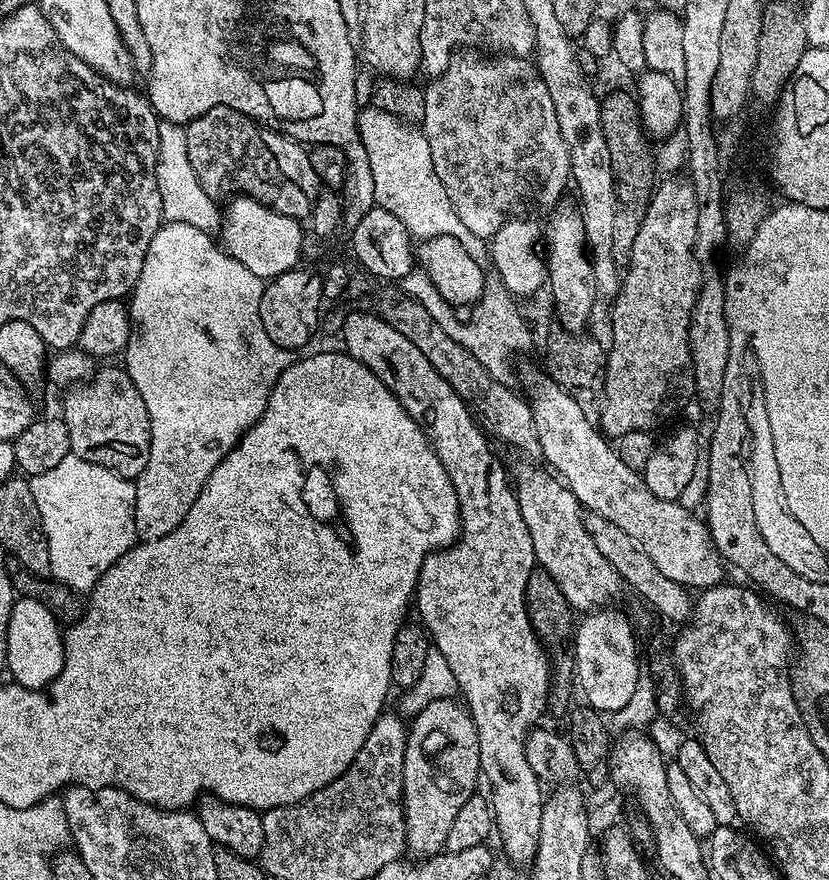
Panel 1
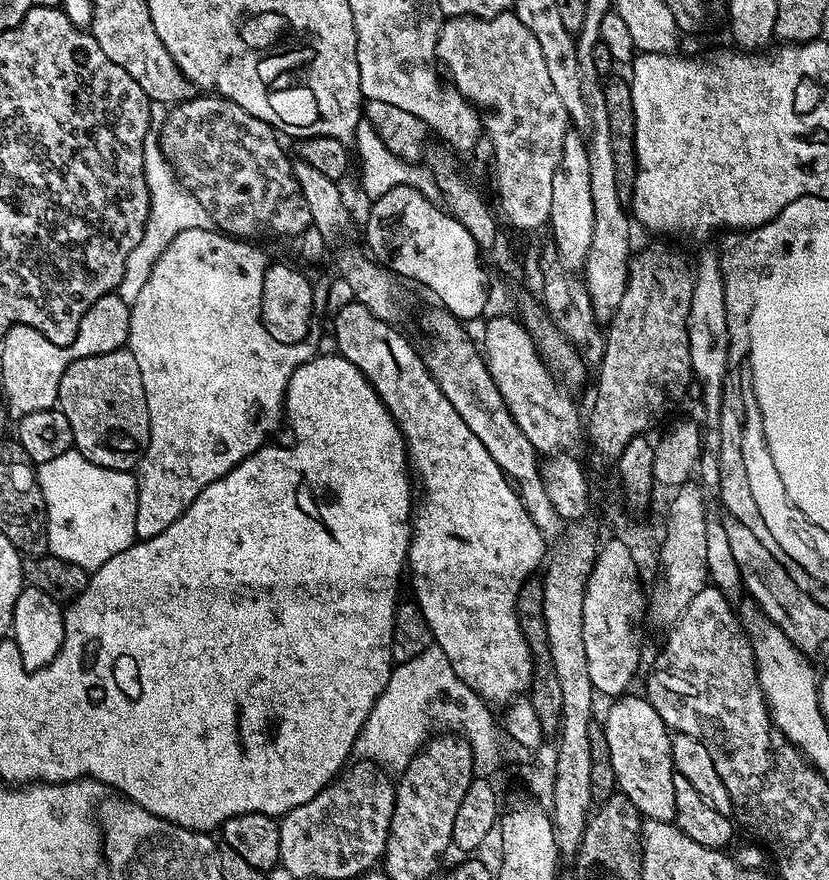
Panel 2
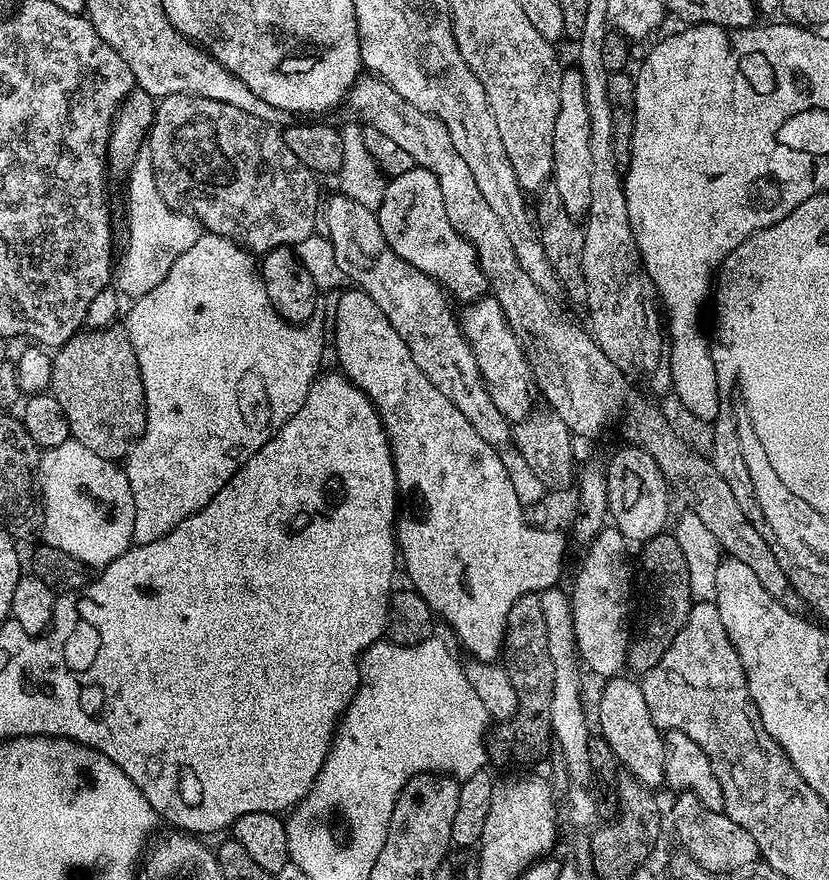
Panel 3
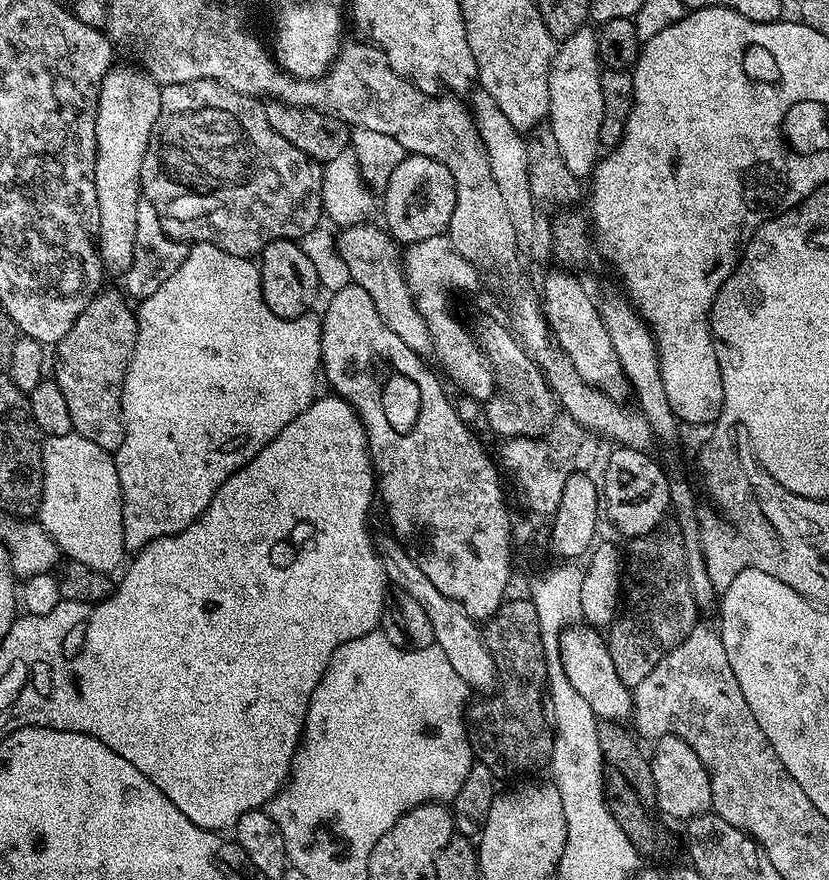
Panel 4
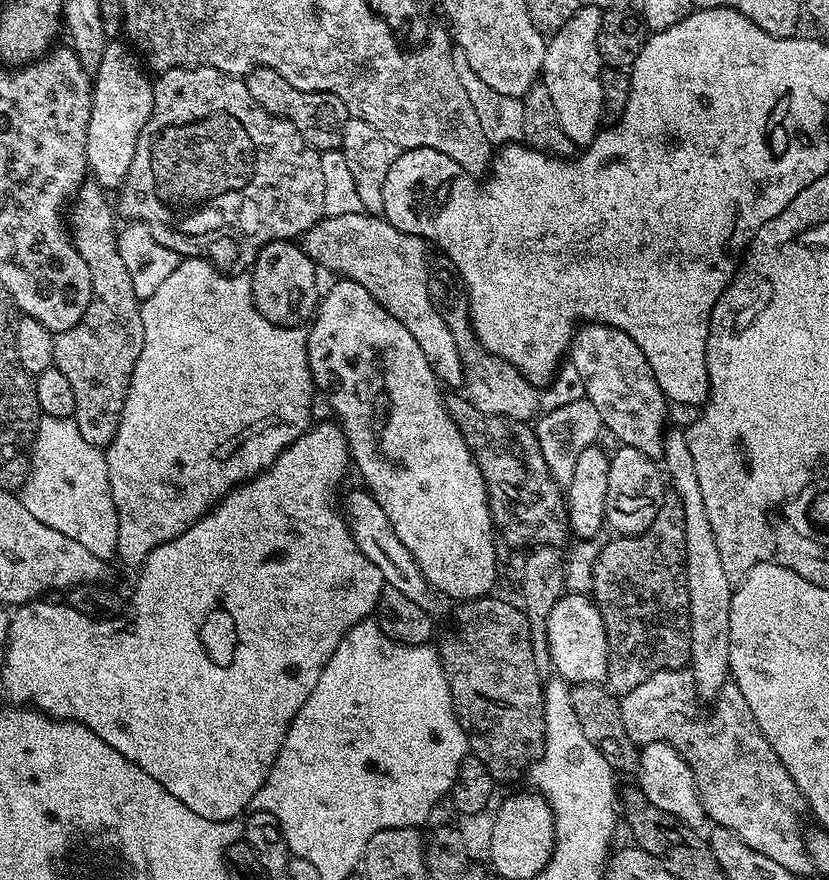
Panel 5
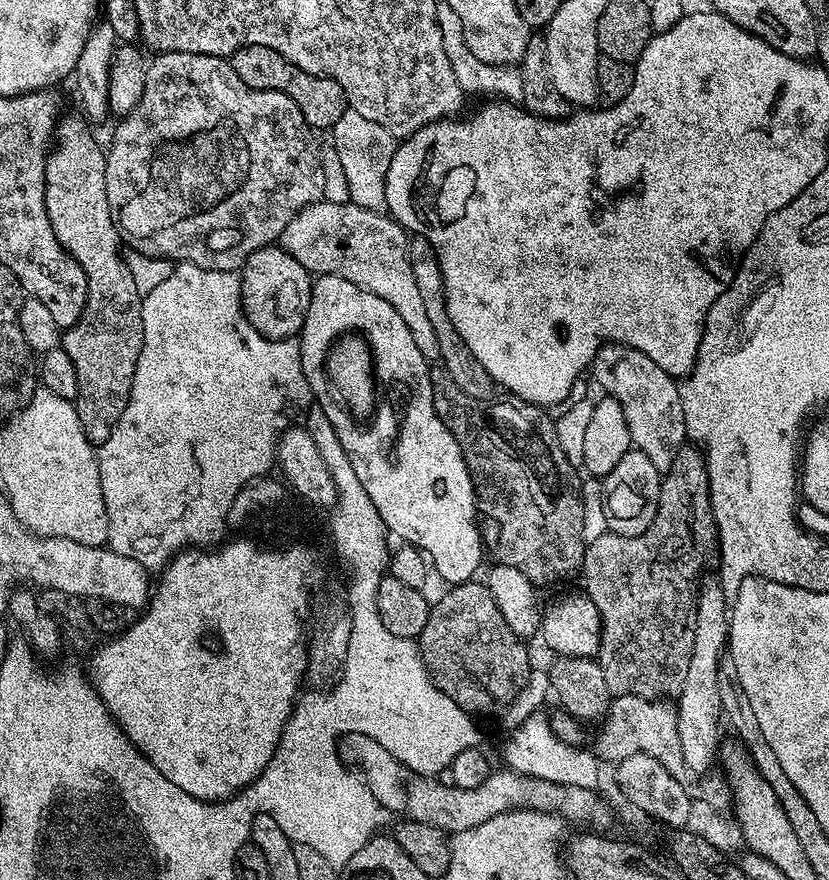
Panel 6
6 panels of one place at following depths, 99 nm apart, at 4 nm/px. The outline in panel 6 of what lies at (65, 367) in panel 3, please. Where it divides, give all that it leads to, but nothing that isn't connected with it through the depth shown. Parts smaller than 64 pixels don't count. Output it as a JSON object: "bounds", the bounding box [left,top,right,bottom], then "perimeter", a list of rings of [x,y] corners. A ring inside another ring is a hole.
{"bounds":[46,115,144,446],"perimeter":[[[83,115],[68,116],[57,123],[54,133],[54,147],[49,151],[46,162],[46,214],[50,218],[50,226],[58,238],[58,242],[69,252],[82,266],[86,274],[88,283],[88,297],[84,303],[82,314],[76,324],[71,324],[62,332],[62,347],[66,354],[70,354],[70,362],[74,362],[74,371],[78,378],[82,378],[84,386],[84,396],[76,396],[75,405],[78,418],[82,422],[82,430],[86,438],[93,446],[99,446],[110,438],[110,430],[114,430],[112,420],[118,412],[116,406],[112,406],[112,400],[98,400],[96,396],[104,396],[98,386],[102,388],[104,384],[92,384],[92,380],[98,378],[98,374],[106,374],[104,368],[104,358],[100,358],[100,350],[112,350],[116,358],[116,370],[130,370],[132,362],[138,362],[138,346],[142,346],[144,341],[144,331],[142,330],[142,293],[138,286],[134,286],[134,274],[130,274],[130,266],[126,266],[124,252],[122,251],[122,237],[116,228],[115,220],[110,214],[110,200],[106,198],[106,152],[98,141],[92,137],[92,132],[88,129],[89,121]]]}

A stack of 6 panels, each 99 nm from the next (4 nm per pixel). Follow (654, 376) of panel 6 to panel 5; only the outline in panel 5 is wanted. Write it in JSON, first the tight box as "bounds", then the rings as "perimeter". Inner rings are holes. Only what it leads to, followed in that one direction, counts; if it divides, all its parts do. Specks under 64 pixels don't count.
{"bounds":[570,322,670,458],"perimeter":[[[595,322],[585,323],[576,329],[572,338],[570,360],[580,375],[583,395],[594,404],[601,415],[606,432],[623,447],[633,448],[653,458],[663,457],[664,438],[670,402],[662,394],[642,350],[617,328]]]}

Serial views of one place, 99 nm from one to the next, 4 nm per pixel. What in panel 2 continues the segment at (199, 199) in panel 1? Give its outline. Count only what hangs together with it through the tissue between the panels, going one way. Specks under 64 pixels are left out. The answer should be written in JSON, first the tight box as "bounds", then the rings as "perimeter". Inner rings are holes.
{"bounds":[118,102,212,305],"perimeter":[[[158,102],[150,103],[150,122],[146,130],[146,142],[144,143],[144,173],[146,174],[146,190],[150,194],[150,210],[146,218],[146,226],[142,230],[142,242],[134,246],[134,250],[128,259],[126,274],[122,274],[122,282],[118,289],[122,304],[131,305],[134,298],[138,298],[142,286],[146,286],[146,278],[154,270],[154,262],[162,258],[162,250],[182,234],[182,230],[198,230],[199,228],[212,228],[212,216],[194,198],[194,194],[181,184],[176,176],[176,171],[172,169],[162,146],[160,145],[160,131],[166,122],[170,108],[169,105]]]}

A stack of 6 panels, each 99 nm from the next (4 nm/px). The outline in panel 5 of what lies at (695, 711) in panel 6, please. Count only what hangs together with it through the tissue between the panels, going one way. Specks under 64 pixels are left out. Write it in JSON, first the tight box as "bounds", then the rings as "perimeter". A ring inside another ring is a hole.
{"bounds":[662,431,734,702],"perimeter":[[[669,431],[665,435],[662,468],[666,473],[666,480],[671,491],[682,502],[682,518],[686,536],[684,573],[688,583],[688,605],[690,606],[690,654],[692,655],[690,671],[696,683],[697,697],[701,701],[712,702],[719,696],[722,686],[730,680],[728,670],[730,602],[734,584],[722,570],[718,542],[714,542],[714,530],[710,530],[710,518],[706,518],[706,505],[702,503],[702,490],[698,487],[694,457],[690,455],[688,437],[683,431]]]}

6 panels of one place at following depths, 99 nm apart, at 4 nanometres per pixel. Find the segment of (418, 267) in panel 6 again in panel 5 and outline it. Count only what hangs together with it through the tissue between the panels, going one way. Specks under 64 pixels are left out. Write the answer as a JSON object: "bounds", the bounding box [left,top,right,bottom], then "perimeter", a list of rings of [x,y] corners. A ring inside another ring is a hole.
{"bounds":[428,279,541,422],"perimeter":[[[429,279],[428,289],[438,314],[442,314],[442,322],[446,322],[446,327],[454,338],[454,346],[462,362],[463,395],[475,408],[482,410],[484,416],[503,416],[509,422],[528,422],[524,420],[533,415],[532,420],[541,411],[540,396],[536,393],[539,392],[537,385],[531,384],[517,368],[510,366],[510,362],[490,354],[490,350],[482,346],[482,342],[474,334],[474,326],[468,313],[468,294],[464,285],[455,279],[452,280]]]}

